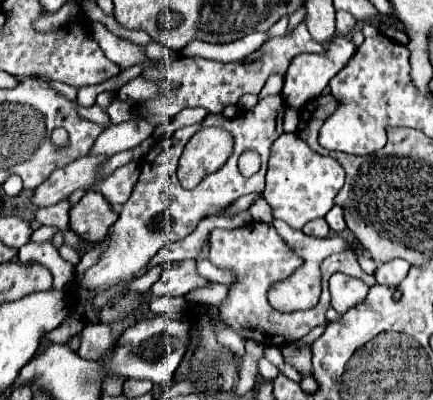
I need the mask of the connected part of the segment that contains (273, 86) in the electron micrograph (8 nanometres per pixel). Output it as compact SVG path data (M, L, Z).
M270 75L268 77L268 81L266 81L266 85L264 85L264 89L260 91L260 99L264 99L264 97L268 97L268 95L278 95L282 91L282 77L280 75Z

